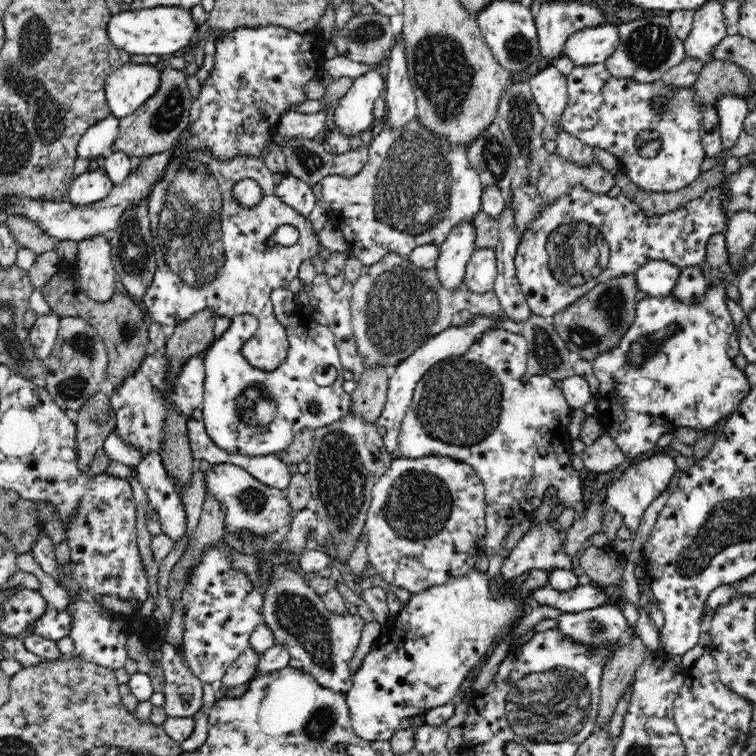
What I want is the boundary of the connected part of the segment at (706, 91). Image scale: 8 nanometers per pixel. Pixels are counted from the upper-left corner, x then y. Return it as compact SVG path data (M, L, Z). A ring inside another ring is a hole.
M712 59L705 64L692 86L696 91L696 101L712 107L722 93L744 96L752 86L751 77L751 74L730 60Z

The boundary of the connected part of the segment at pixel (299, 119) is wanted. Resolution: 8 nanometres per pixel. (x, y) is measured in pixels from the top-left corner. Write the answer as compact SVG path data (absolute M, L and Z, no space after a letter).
M323 107L311 114L288 112L278 122L275 142L281 146L286 142L287 137L294 136L317 140L320 134L326 134L324 130L326 120L328 120L328 112Z

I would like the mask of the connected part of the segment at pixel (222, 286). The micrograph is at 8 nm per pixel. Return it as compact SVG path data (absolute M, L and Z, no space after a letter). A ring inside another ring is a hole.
M192 147L189 151L180 149L174 153L163 168L161 179L153 184L148 196L156 271L150 286L147 286L146 292L141 296L152 322L164 326L175 326L208 307L214 309L214 314L230 319L239 314L254 315L258 318L259 327L257 333L242 346L242 355L252 366L267 371L277 369L285 361L289 349L285 330L273 313L271 292L278 287L287 287L290 280L296 278L302 262L318 256L323 246L310 219L276 196L272 174L262 159L242 153L236 153L227 159L216 157L208 147ZM248 179L255 180L261 190L259 201L251 207L234 197L236 184ZM282 225L294 226L299 230L295 243L287 247L265 247L266 238Z

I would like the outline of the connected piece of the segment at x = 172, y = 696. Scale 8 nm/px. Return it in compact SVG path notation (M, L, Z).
M164 642L158 653L159 667L164 673L163 707L167 716L191 717L202 706L203 682L193 675L174 645Z

